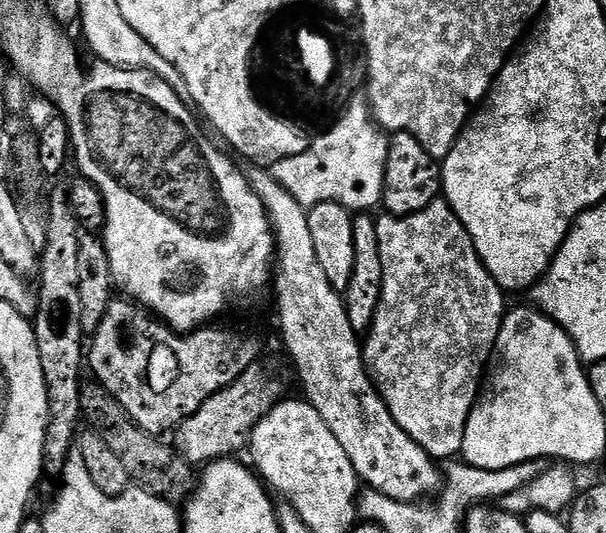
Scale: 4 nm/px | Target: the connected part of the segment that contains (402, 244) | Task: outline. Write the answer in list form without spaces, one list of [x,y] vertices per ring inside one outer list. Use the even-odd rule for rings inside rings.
[[[443,199],[432,201],[422,211],[411,213],[405,217],[391,215],[377,216],[375,218],[378,231],[378,251],[382,255],[382,295],[376,308],[376,314],[372,325],[368,328],[366,340],[363,342],[364,363],[368,366],[368,374],[372,376],[372,382],[380,397],[386,403],[390,415],[394,415],[394,423],[418,443],[434,459],[452,459],[460,453],[462,439],[466,435],[466,423],[470,419],[470,411],[476,406],[482,388],[482,378],[486,373],[486,366],[492,356],[492,349],[498,339],[498,331],[504,322],[506,304],[504,305],[505,290],[489,275],[466,227],[458,219],[458,215],[449,207]]]

